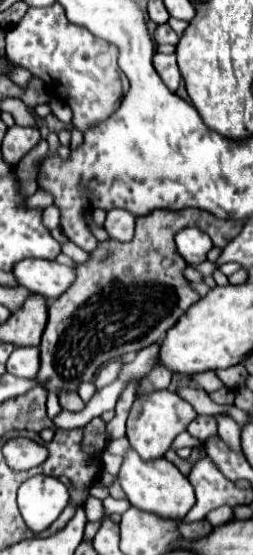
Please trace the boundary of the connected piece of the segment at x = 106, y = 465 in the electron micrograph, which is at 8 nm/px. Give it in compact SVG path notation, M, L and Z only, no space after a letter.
M105 451L101 461L103 461L103 471L107 471L107 473L111 473L111 475L117 475L117 471L119 471L119 467L121 467L121 457L111 455L109 451Z

